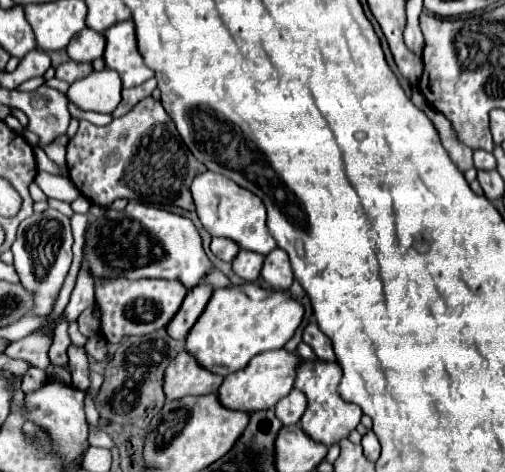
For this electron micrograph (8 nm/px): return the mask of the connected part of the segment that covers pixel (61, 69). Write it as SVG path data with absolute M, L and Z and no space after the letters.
M68 60L68 62L64 62L64 64L60 64L56 68L56 78L66 80L70 84L76 78L88 76L90 72L92 72L92 64L90 62L74 62L74 60Z

